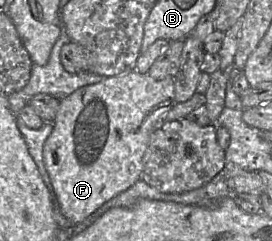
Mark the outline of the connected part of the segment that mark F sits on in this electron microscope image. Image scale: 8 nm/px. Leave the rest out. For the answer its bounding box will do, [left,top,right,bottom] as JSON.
[43,70,176,225]

